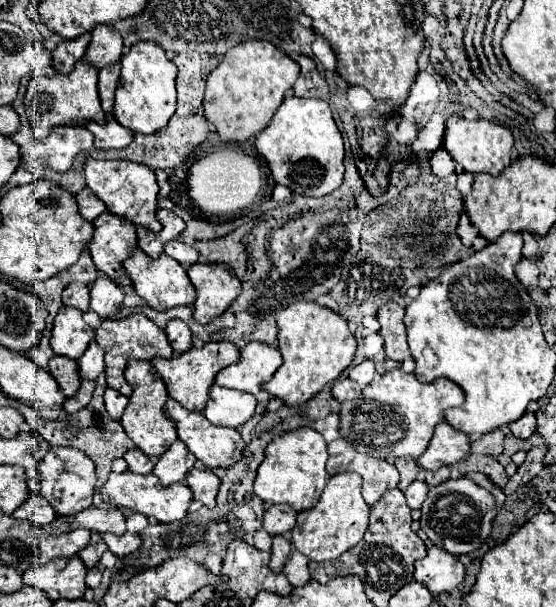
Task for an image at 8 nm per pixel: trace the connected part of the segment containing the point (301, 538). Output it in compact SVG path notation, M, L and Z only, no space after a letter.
M354 473L332 475L320 495L316 507L298 513L298 523L292 529L292 545L306 555L310 561L328 561L340 557L344 551L352 549L366 533L370 521L370 509L362 499L362 479Z

